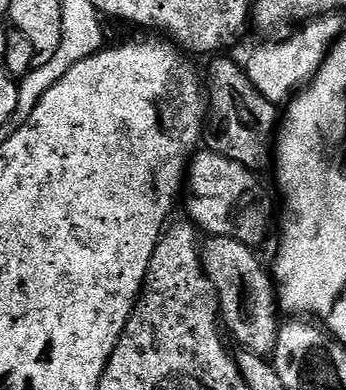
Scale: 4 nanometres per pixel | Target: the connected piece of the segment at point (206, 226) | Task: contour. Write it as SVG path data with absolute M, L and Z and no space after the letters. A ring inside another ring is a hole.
M211 149L197 150L188 164L186 176L186 199L188 195L187 218L195 223L205 236L230 237L242 241L248 247L259 248L259 243L268 239L268 230L273 230L272 203L260 184L261 176L246 165L238 165L238 161L230 161L230 157L222 157L222 153L214 153Z

